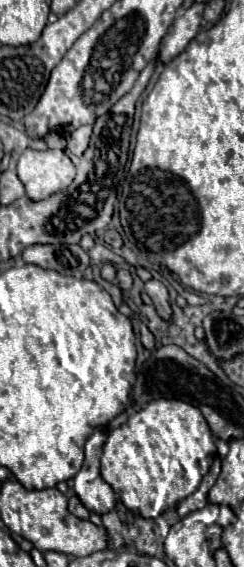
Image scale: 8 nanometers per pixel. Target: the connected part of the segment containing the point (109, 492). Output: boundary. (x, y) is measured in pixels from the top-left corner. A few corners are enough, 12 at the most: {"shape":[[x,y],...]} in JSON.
{"shape":[[97,428],[85,444],[73,492],[99,516],[115,508],[115,492],[99,474],[107,434]]}

